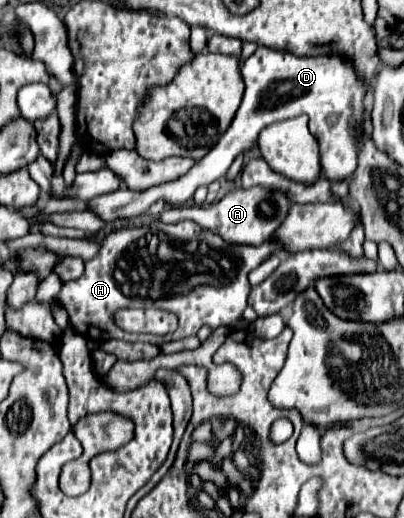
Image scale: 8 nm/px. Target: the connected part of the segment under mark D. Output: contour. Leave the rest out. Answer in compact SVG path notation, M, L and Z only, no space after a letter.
M257 47L255 53L241 65L241 77L245 83L245 95L241 107L237 109L231 127L223 133L223 139L201 159L197 161L183 177L163 183L145 191L117 189L109 195L99 195L87 201L87 211L101 217L101 221L111 223L121 217L141 215L149 210L153 201L159 197L167 199L169 205L181 207L189 201L199 185L209 185L223 177L233 163L233 159L255 147L257 135L263 127L285 121L297 115L309 117L309 131L319 143L321 161L329 161L329 165L321 165L321 173L327 181L339 183L349 181L357 167L357 149L355 137L359 135L359 127L367 119L367 91L359 75L355 75L351 63L339 55L333 57L295 57L287 51L275 51L267 47Z

